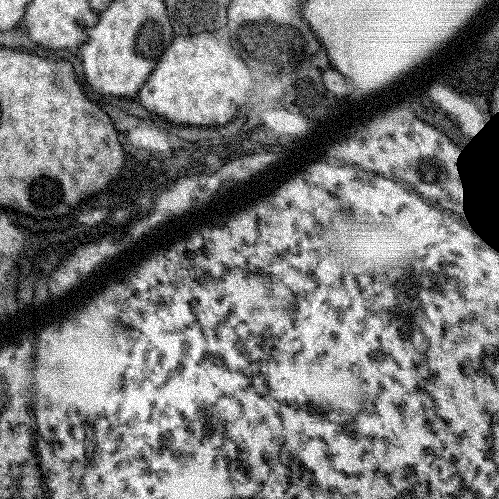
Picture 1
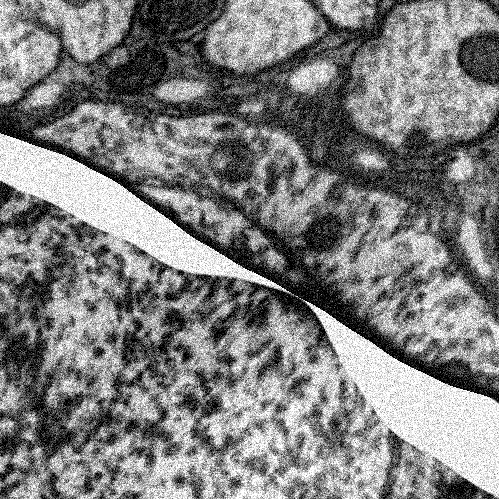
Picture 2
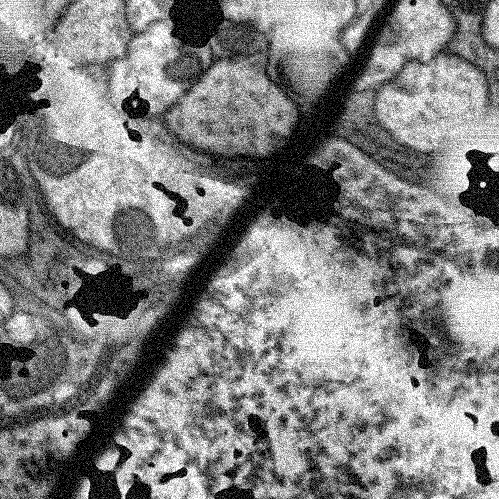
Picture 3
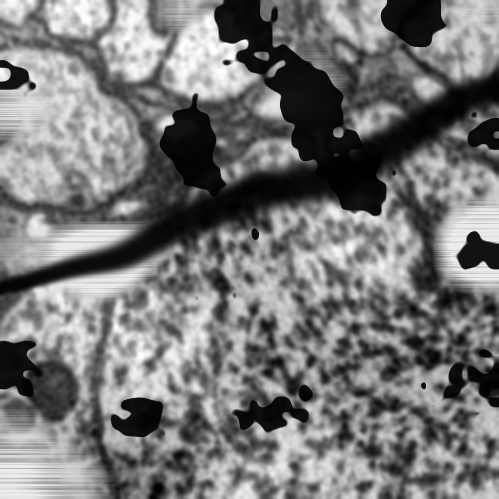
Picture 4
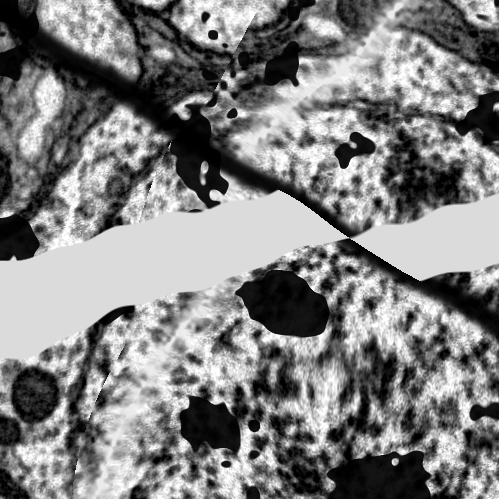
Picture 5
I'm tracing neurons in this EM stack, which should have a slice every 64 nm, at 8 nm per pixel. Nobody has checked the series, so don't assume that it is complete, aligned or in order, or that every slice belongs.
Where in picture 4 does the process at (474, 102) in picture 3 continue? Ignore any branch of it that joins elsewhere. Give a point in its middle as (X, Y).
(466, 41)

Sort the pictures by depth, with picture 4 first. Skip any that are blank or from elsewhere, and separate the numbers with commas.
4, 2, 1, 5, 3

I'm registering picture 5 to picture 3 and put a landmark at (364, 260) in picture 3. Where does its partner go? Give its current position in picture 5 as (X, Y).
(377, 130)

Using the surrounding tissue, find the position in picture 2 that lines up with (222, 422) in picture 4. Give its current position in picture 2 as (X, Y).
(268, 458)

